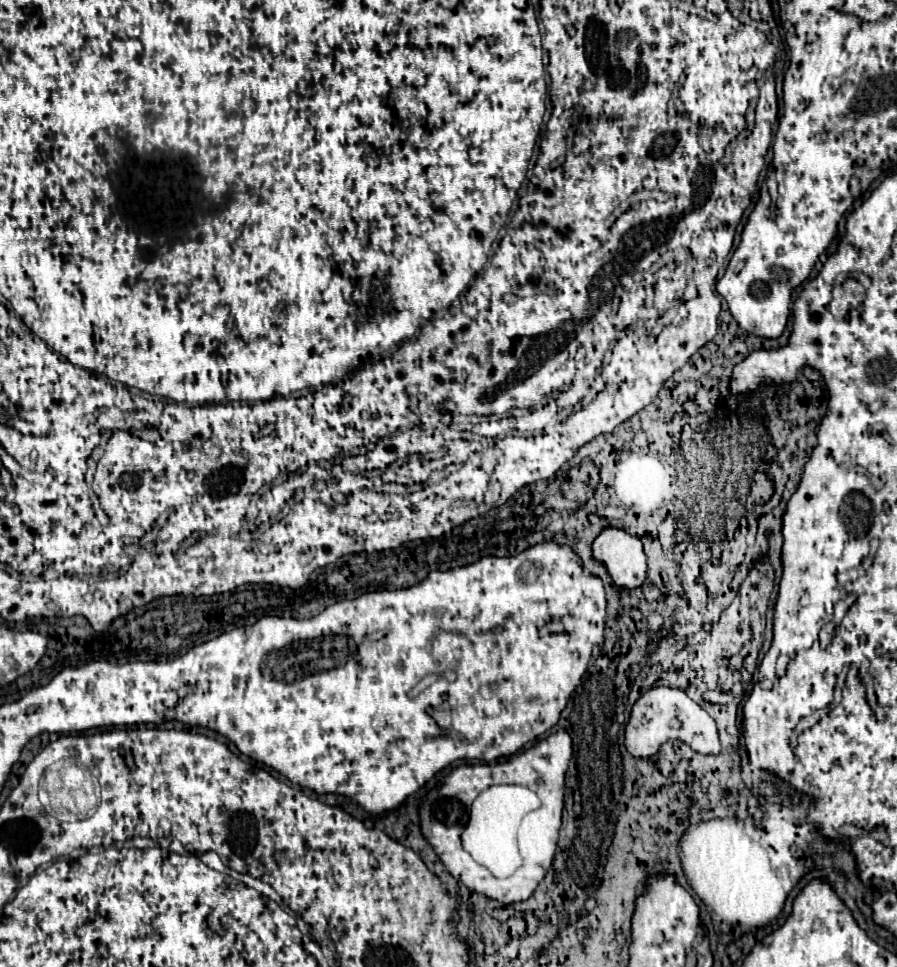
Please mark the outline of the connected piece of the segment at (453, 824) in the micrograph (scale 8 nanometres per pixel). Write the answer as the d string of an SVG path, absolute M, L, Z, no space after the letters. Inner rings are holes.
M558 730L554 734L548 734L546 738L538 740L532 748L522 752L520 756L512 756L506 762L498 764L464 764L454 768L446 780L444 786L428 792L420 806L420 822L422 822L422 834L432 844L434 852L440 856L446 870L464 886L470 890L484 894L492 900L498 900L502 904L514 904L528 900L546 872L552 866L556 844L558 844L558 830L562 824L562 808L564 808L564 776L568 770L572 758L572 738L566 730ZM494 784L518 784L534 790L538 798L542 800L542 806L526 816L526 830L518 830L518 848L524 858L524 864L510 876L510 878L494 878L482 864L474 862L472 856L462 848L460 834L464 826L468 824L470 806L476 800L480 792Z

